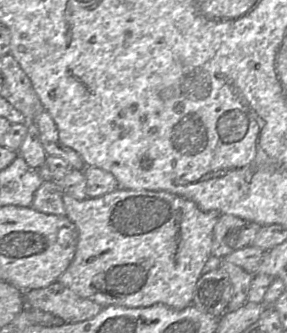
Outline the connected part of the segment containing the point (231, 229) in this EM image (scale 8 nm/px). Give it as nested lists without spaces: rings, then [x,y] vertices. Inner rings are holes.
[[[220,214],[213,230],[212,256],[223,258],[236,250],[252,246],[260,228],[258,223]]]

